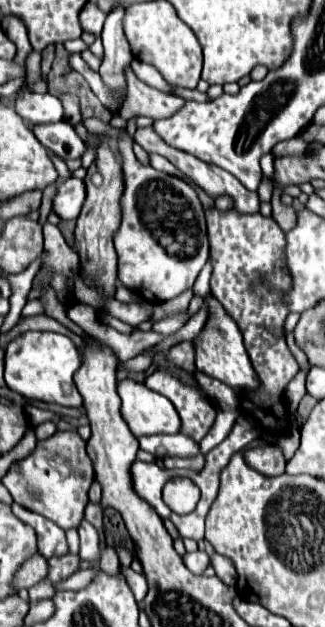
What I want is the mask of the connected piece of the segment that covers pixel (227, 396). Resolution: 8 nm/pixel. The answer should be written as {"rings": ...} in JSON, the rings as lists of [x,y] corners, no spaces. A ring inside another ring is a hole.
{"rings":[[[196,371],[194,377],[196,377],[198,385],[206,391],[206,395],[212,397],[216,411],[218,411],[212,429],[200,441],[202,453],[206,455],[210,449],[214,449],[218,443],[222,443],[222,439],[230,433],[236,417],[240,415],[240,399],[238,399],[236,391],[232,391],[224,383],[218,383],[216,379],[210,379],[208,375],[202,375],[200,371]]]}

